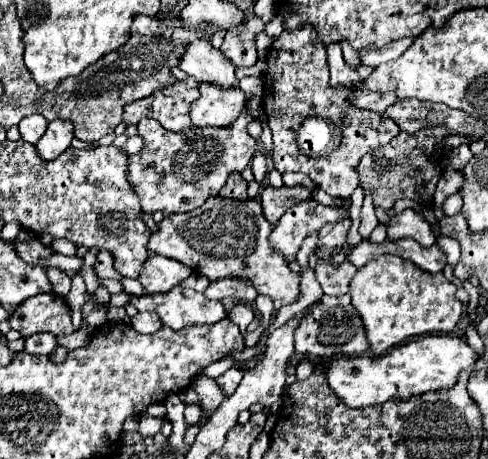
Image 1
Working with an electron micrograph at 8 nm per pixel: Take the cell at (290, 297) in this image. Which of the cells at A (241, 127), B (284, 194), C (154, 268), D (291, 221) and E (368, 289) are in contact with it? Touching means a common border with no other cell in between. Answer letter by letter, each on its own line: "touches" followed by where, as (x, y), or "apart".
A: touches (192, 209)
B: touches (263, 213)
C: touches (173, 259)
D: touches (273, 250)
E: apart

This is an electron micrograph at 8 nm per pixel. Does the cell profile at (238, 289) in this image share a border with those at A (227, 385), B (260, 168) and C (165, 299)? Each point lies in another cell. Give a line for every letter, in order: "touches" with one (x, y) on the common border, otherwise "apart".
A: apart
B: apart
C: touches (211, 299)

